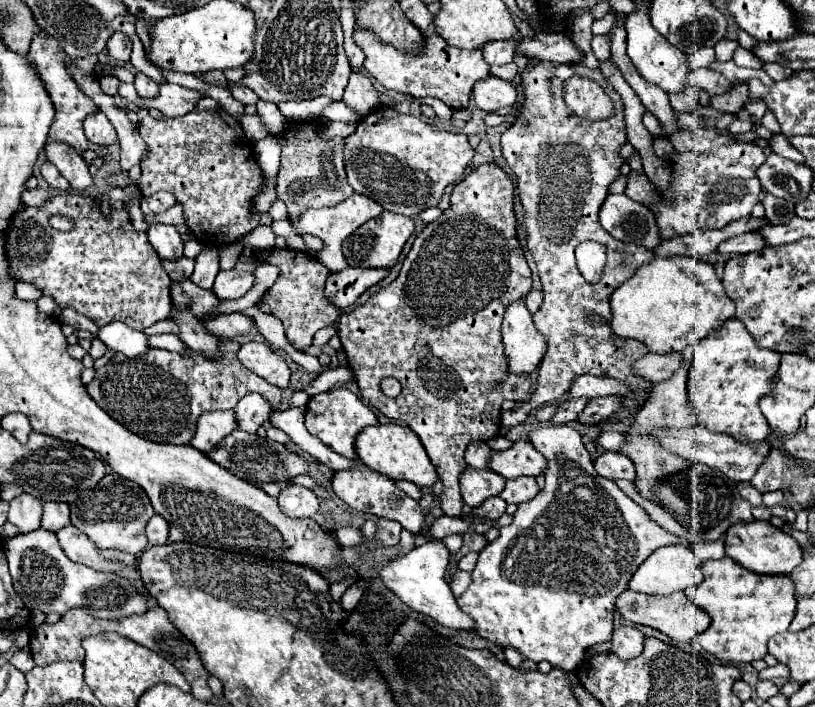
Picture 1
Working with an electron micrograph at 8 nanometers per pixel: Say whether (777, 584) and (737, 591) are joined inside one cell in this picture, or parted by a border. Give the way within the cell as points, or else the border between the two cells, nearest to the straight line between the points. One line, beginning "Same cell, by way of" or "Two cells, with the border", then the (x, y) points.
Same cell, by way of (751, 602), (728, 600), (732, 591)

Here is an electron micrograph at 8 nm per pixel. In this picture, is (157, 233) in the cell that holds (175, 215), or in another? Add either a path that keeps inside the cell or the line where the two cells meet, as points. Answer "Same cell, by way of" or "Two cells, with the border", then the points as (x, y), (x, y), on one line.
Two cells, with the border (149, 224), (160, 222), (163, 224), (173, 225), (178, 230), (178, 233), (180, 233), (183, 242), (185, 242)

